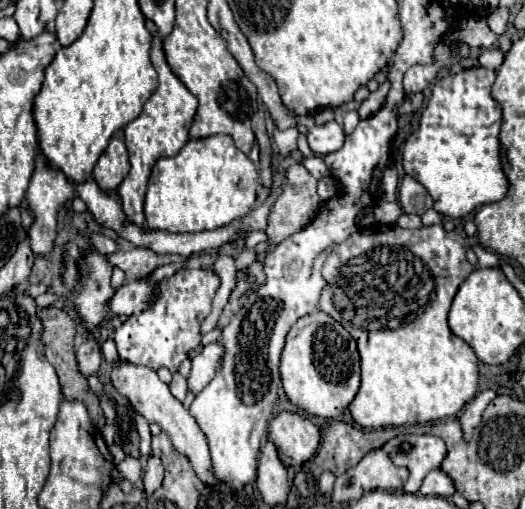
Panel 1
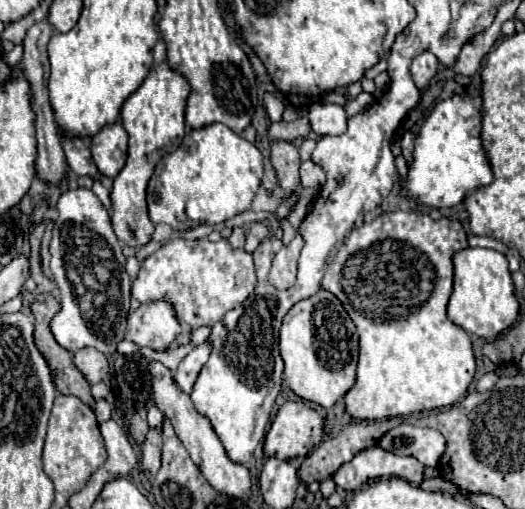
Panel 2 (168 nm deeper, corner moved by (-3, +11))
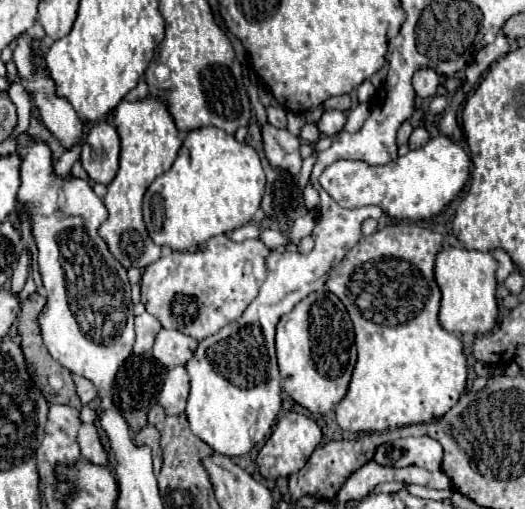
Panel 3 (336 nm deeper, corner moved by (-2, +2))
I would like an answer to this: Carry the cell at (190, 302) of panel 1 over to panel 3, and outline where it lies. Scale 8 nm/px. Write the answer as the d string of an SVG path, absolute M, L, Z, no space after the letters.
M141 314L135 318L135 346L133 352L135 354L147 354L153 348L157 330L161 330L161 324L155 316L151 314Z

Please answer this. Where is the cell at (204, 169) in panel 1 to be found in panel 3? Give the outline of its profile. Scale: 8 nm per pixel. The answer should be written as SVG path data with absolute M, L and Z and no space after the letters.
M203 126L187 134L171 170L155 178L147 188L143 218L157 246L169 246L177 252L197 252L209 238L251 222L261 204L263 188L265 172L257 152L221 128Z

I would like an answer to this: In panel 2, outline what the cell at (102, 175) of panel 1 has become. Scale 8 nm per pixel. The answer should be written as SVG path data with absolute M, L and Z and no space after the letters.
M122 123L106 125L92 139L92 159L104 177L114 179L128 157L128 133Z

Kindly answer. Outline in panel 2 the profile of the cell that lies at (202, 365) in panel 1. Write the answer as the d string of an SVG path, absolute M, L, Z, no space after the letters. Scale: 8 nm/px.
M206 341L202 345L194 347L182 359L182 363L178 365L178 371L174 373L174 381L180 385L182 391L186 391L186 393L192 391L192 387L194 387L198 375L200 375L200 369L206 365L206 361L210 357L210 351L212 351L212 345L210 345L210 341Z

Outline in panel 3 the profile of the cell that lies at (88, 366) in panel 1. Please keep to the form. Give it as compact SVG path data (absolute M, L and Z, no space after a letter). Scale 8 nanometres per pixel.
M73 376L73 380L75 380L75 388L77 388L81 404L89 404L97 396L95 386L87 378L81 378L81 376Z

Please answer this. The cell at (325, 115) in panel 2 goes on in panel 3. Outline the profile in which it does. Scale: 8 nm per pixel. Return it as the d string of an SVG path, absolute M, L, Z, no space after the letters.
M325 110L321 120L317 122L317 128L325 136L339 134L343 130L343 126L345 126L345 114L341 110Z

